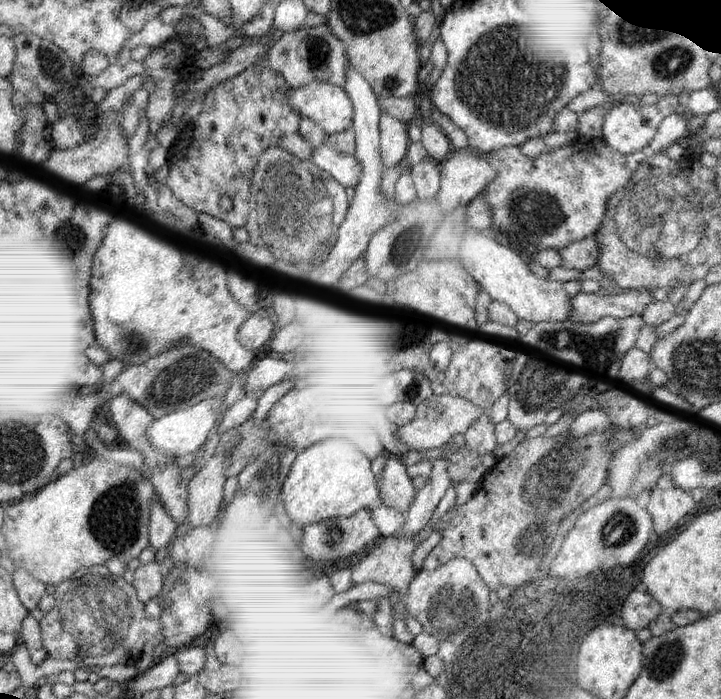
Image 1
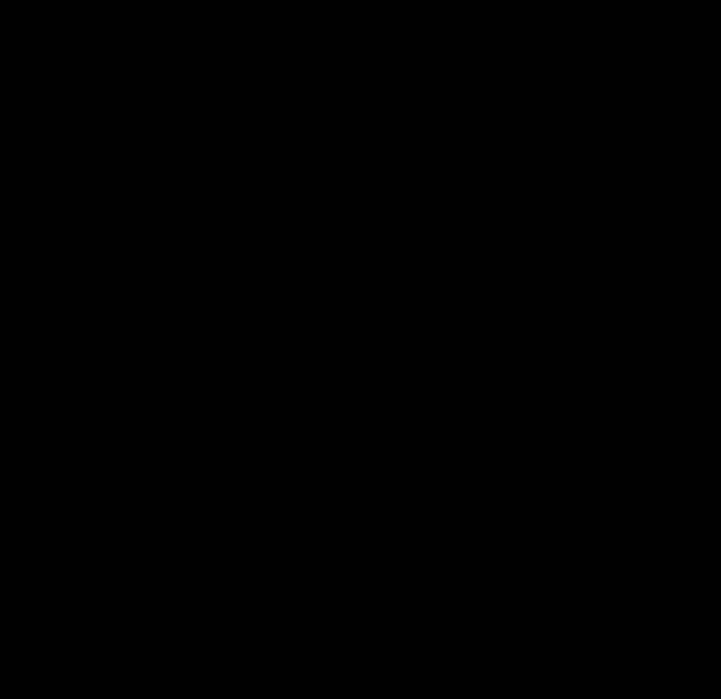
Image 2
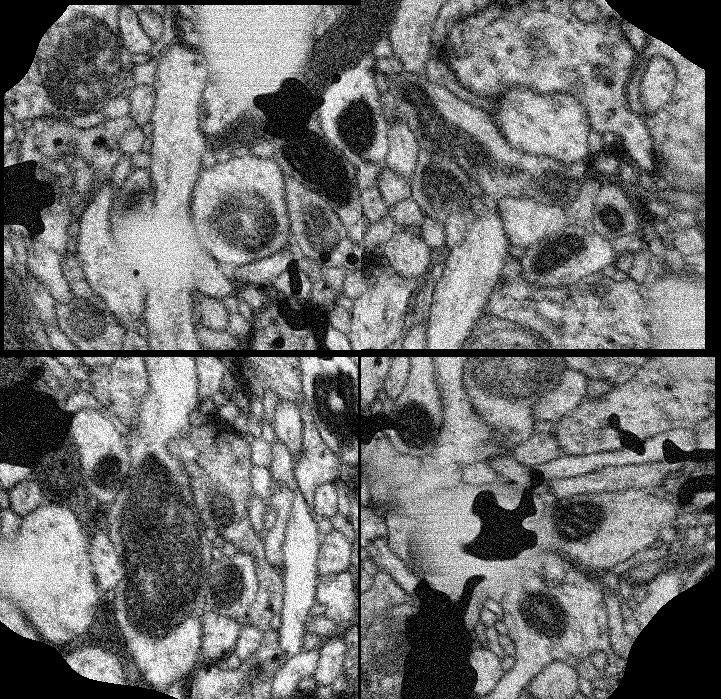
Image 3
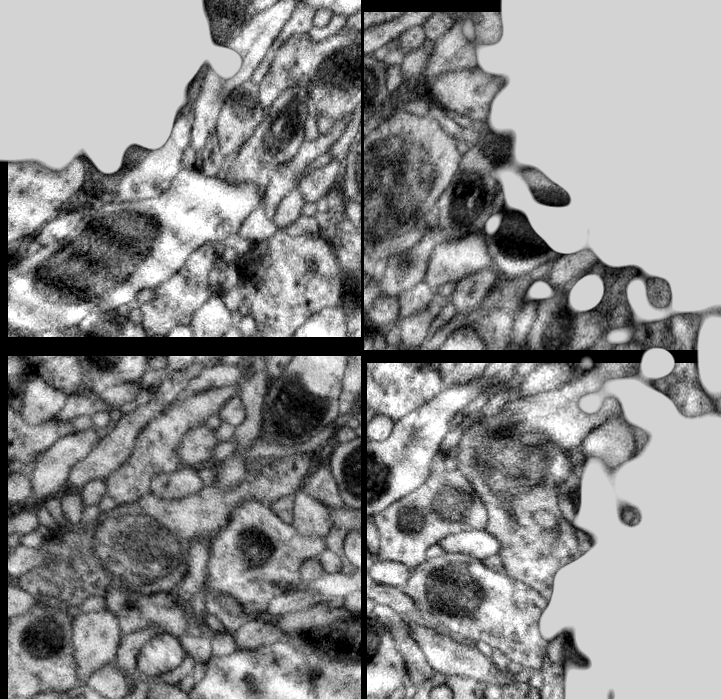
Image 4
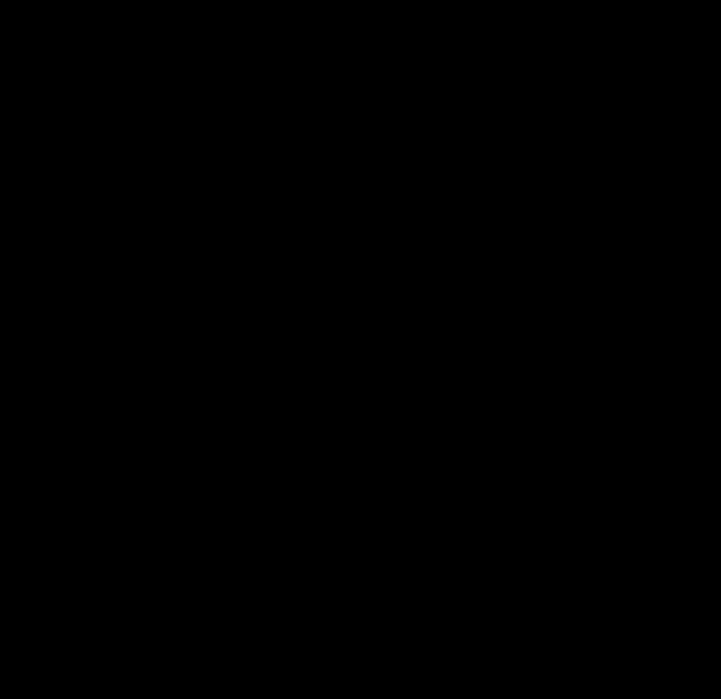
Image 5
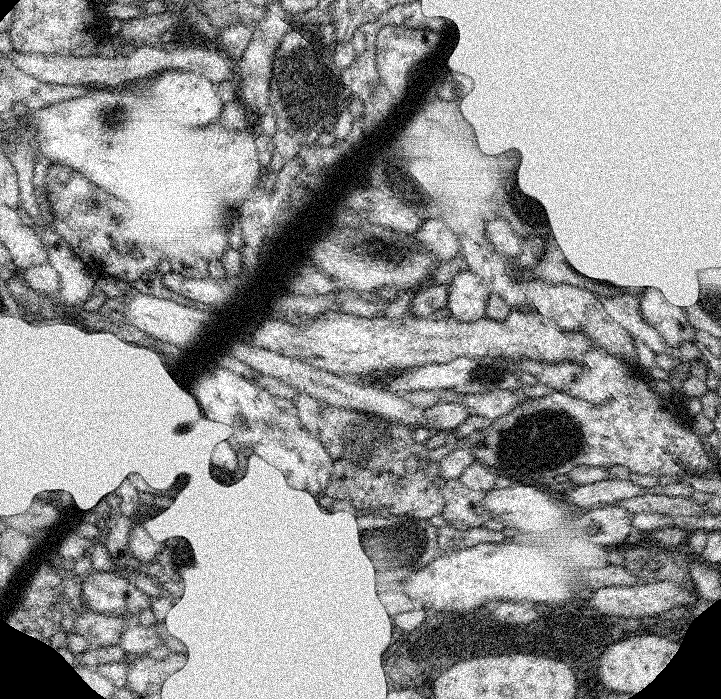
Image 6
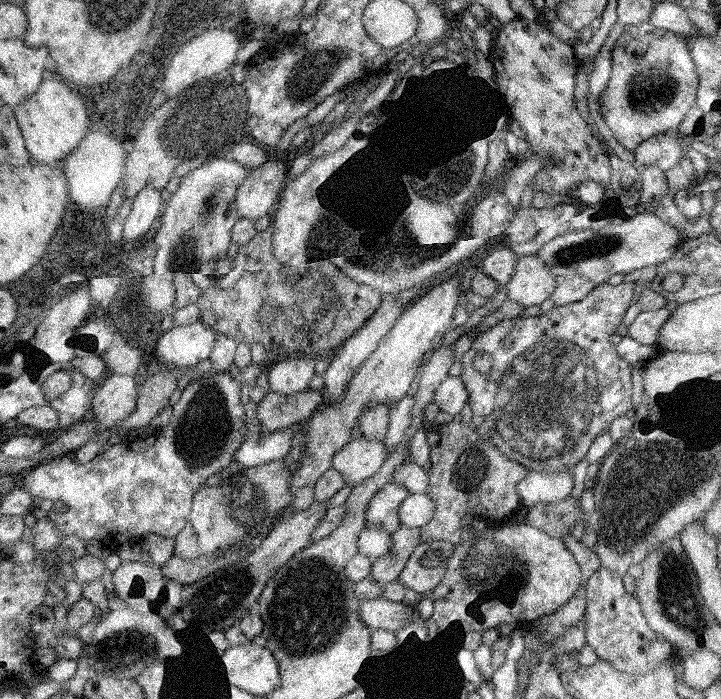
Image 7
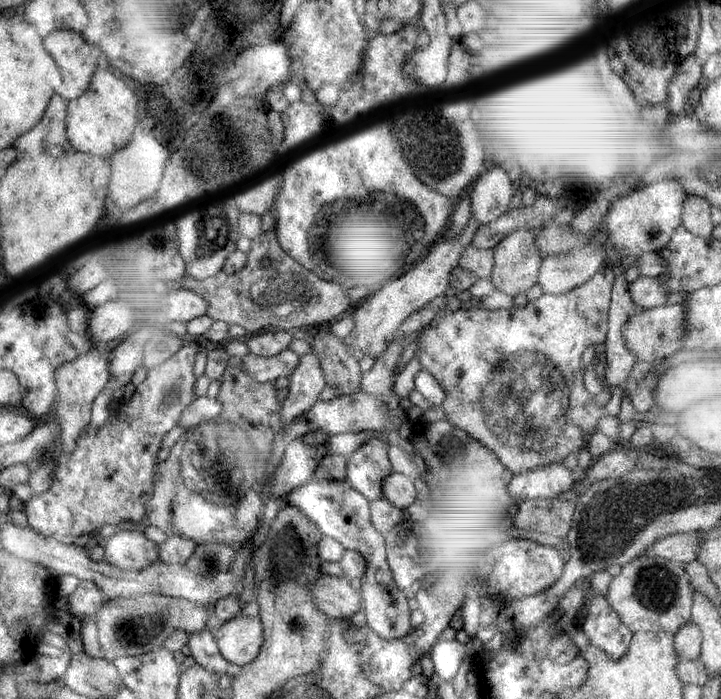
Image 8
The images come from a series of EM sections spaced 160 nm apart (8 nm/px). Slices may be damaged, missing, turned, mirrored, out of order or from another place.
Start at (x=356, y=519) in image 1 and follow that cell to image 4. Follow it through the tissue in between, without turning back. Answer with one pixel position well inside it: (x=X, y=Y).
(x=313, y=188)

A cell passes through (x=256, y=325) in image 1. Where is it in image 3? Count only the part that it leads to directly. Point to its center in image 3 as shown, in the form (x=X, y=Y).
(x=404, y=148)

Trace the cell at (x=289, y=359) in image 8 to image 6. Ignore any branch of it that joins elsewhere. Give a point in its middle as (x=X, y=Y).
(x=488, y=403)

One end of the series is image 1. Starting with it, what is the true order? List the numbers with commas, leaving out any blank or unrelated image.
1, 3, 4, 6, 7, 8

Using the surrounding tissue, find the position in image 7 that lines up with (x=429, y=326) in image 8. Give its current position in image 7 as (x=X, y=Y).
(x=461, y=336)

